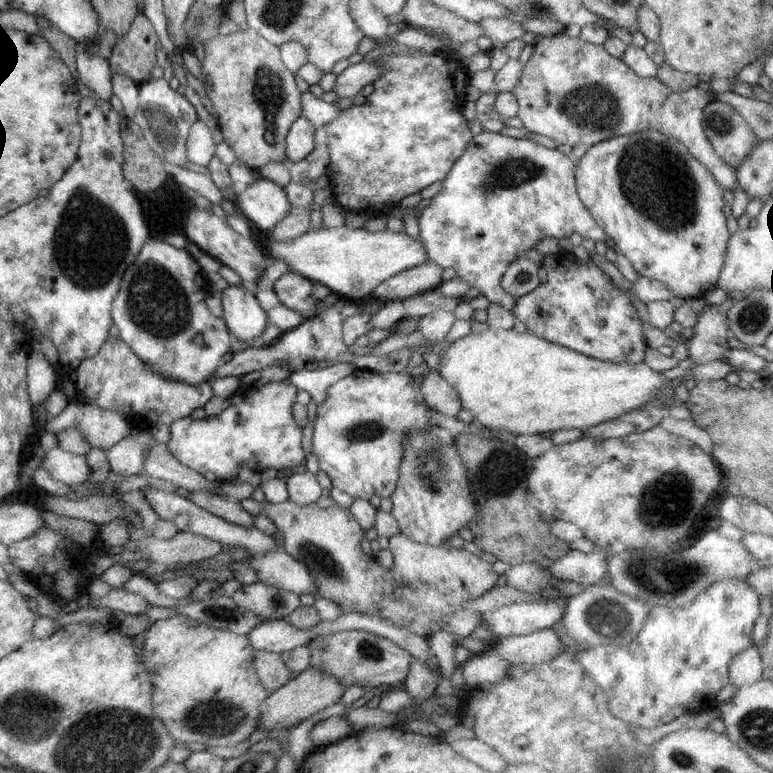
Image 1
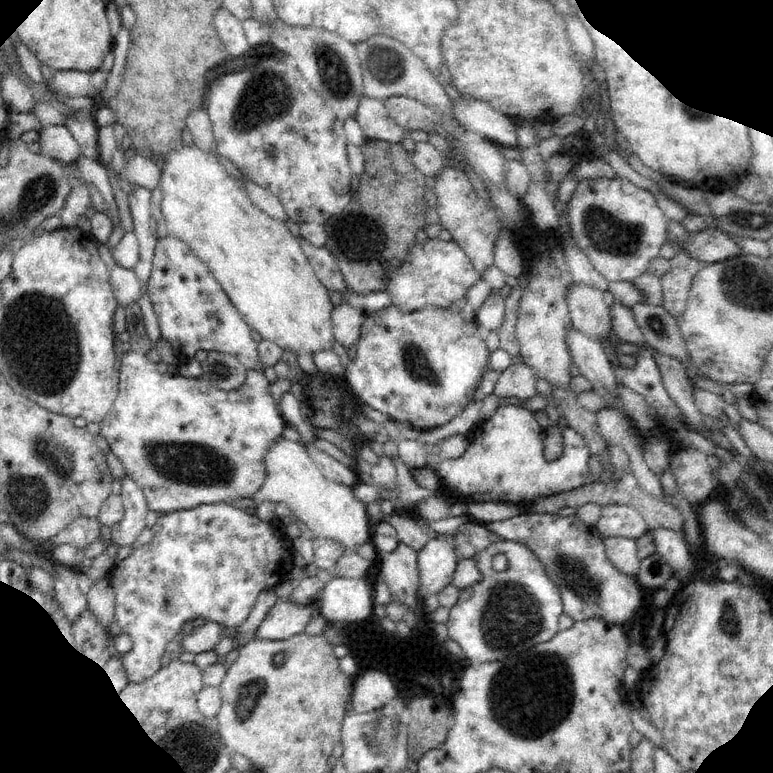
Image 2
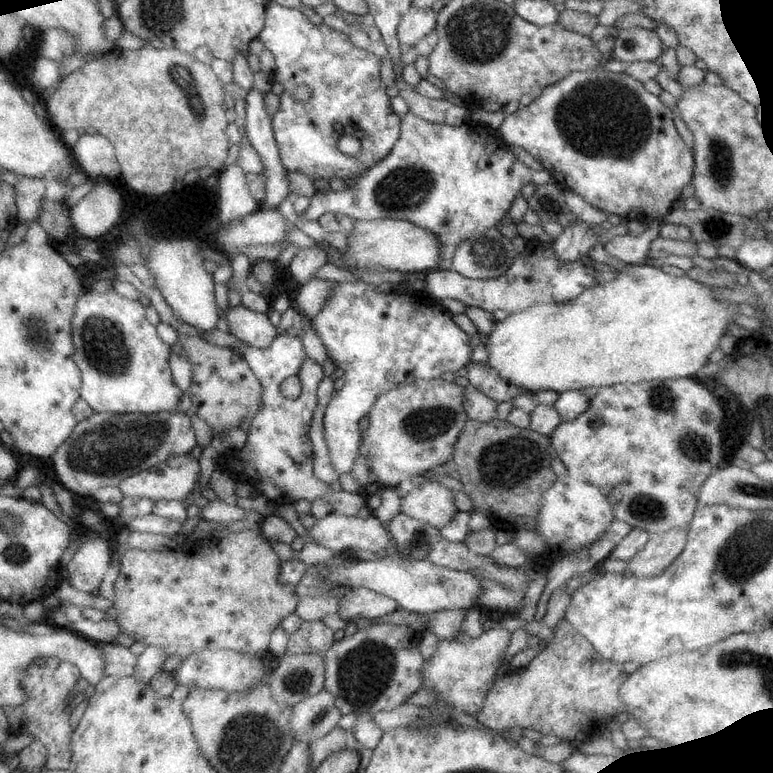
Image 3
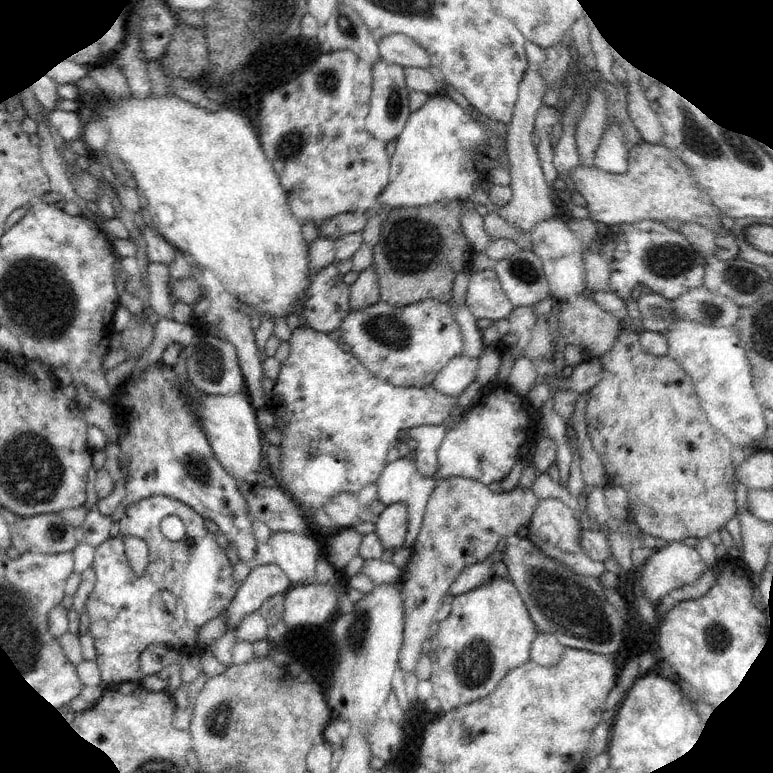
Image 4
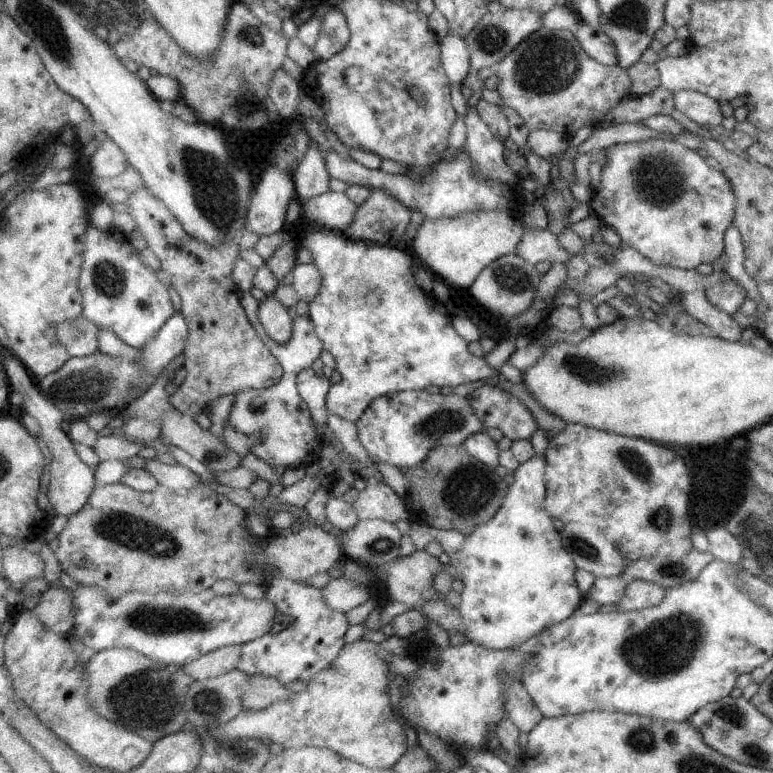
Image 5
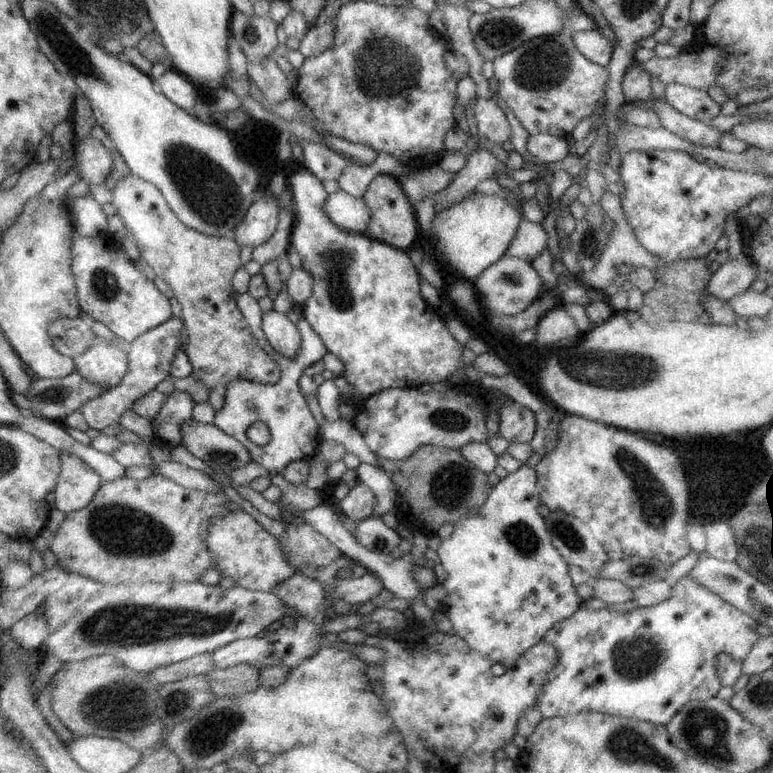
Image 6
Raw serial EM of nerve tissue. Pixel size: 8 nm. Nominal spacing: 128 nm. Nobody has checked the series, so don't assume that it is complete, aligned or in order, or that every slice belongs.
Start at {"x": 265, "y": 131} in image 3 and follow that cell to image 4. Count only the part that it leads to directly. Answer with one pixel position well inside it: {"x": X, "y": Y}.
{"x": 265, "y": 579}

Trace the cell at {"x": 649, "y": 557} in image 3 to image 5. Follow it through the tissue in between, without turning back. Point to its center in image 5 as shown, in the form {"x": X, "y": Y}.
{"x": 640, "y": 595}

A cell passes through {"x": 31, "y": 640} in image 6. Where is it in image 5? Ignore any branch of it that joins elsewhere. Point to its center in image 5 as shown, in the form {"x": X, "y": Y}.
{"x": 56, "y": 609}

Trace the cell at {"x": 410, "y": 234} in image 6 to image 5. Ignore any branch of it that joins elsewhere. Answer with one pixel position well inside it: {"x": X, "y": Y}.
{"x": 382, "y": 220}

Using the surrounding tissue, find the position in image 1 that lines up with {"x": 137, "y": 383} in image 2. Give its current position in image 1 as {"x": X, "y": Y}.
{"x": 570, "y": 213}

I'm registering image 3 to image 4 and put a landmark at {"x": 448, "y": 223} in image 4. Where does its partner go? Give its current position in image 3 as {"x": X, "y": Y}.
{"x": 500, "y": 504}

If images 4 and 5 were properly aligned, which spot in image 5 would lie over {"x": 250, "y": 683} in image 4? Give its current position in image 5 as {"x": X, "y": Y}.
{"x": 263, "y": 88}

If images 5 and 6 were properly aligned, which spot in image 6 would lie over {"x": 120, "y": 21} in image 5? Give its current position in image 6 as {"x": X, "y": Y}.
{"x": 125, "y": 18}

